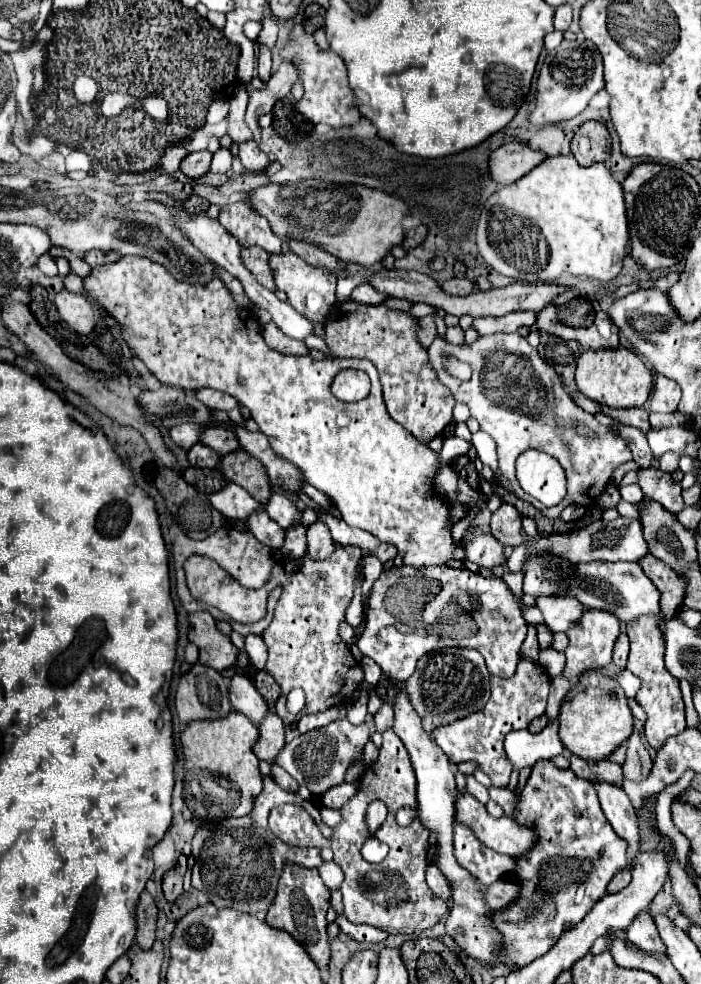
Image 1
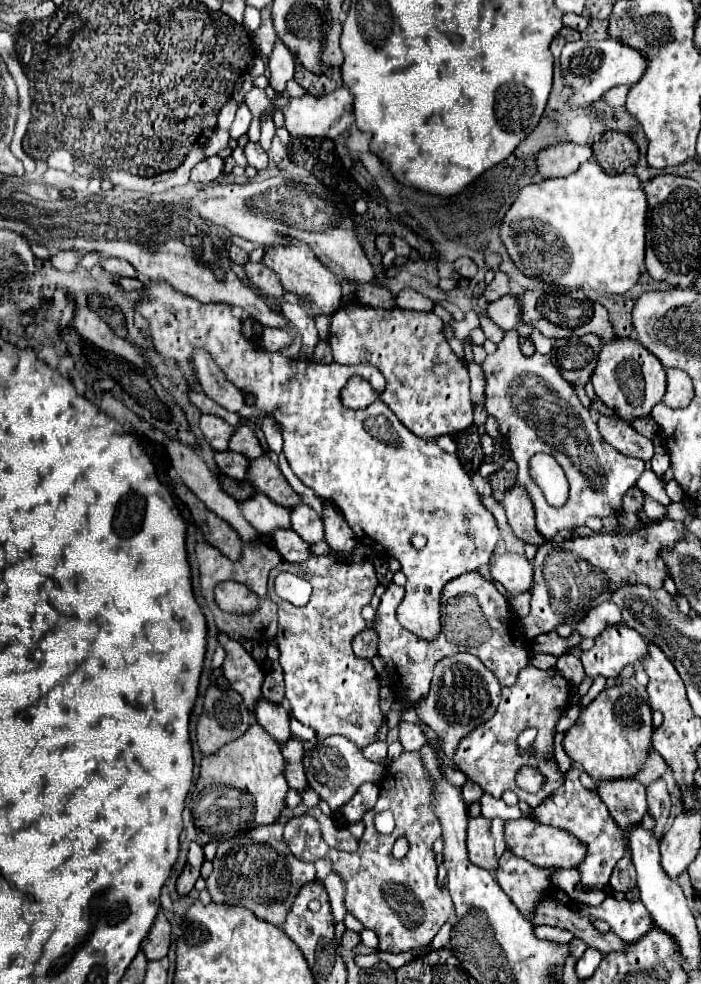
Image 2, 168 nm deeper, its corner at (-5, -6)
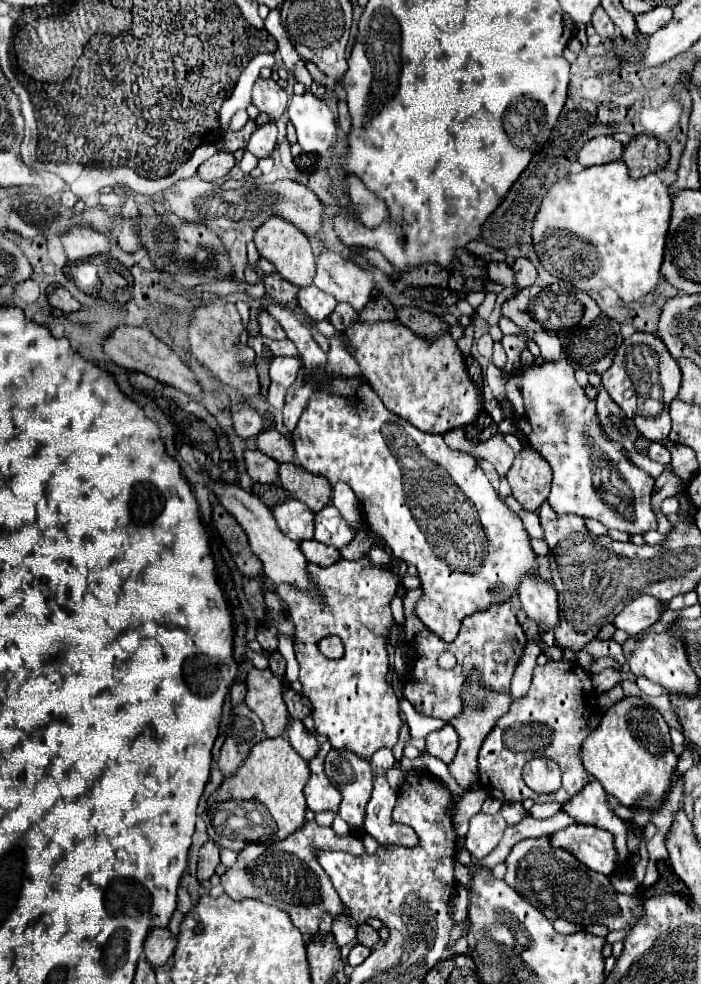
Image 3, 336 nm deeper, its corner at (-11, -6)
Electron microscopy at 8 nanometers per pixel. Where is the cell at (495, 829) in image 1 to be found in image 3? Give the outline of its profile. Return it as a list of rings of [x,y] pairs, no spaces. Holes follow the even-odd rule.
[[[571,824],[565,830],[551,834],[549,842],[551,846],[569,850],[583,866],[601,874],[613,874],[613,836],[605,834],[605,830],[597,830],[595,826]]]

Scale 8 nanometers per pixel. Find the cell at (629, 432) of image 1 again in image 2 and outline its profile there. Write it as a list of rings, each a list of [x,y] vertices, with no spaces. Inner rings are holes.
[[[599,416],[597,426],[601,436],[621,454],[641,458],[641,460],[651,460],[653,442],[641,436],[637,430],[633,430],[633,426],[629,426],[625,420],[617,416]]]

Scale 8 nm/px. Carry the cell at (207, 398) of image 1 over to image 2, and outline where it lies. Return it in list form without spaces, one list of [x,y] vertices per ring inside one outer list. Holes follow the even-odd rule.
[[[203,348],[195,350],[193,364],[195,364],[195,372],[199,378],[201,390],[211,400],[221,404],[229,412],[239,412],[245,406],[243,392],[235,384],[227,382],[227,376],[219,370],[219,366],[211,358],[211,354],[207,354],[207,350],[203,350]]]

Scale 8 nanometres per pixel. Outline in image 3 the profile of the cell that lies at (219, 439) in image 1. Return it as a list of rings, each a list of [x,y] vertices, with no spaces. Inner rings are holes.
[[[263,430],[255,438],[255,448],[279,464],[293,462],[293,458],[295,458],[295,450],[293,450],[291,440],[287,436],[281,436],[277,430]]]

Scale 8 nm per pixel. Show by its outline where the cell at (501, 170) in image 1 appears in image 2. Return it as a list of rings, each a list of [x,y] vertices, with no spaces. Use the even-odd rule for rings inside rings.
[[[563,142],[557,146],[549,146],[539,152],[539,176],[543,178],[567,176],[575,172],[583,162],[593,158],[595,156],[589,144]]]

